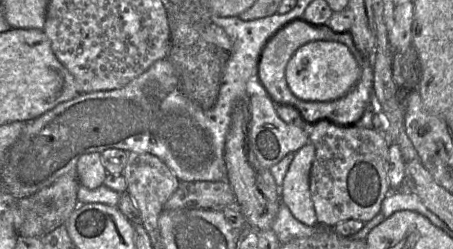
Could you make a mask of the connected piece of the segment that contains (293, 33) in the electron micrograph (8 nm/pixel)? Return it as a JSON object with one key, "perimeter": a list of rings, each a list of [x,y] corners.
{"perimeter":[[[297,21],[281,31],[265,49],[258,67],[257,82],[262,82],[274,94],[291,94],[295,100],[309,103],[297,98],[289,89],[285,70],[292,55],[302,45],[316,40],[336,41],[346,45],[345,37],[331,30],[310,26]]]}

